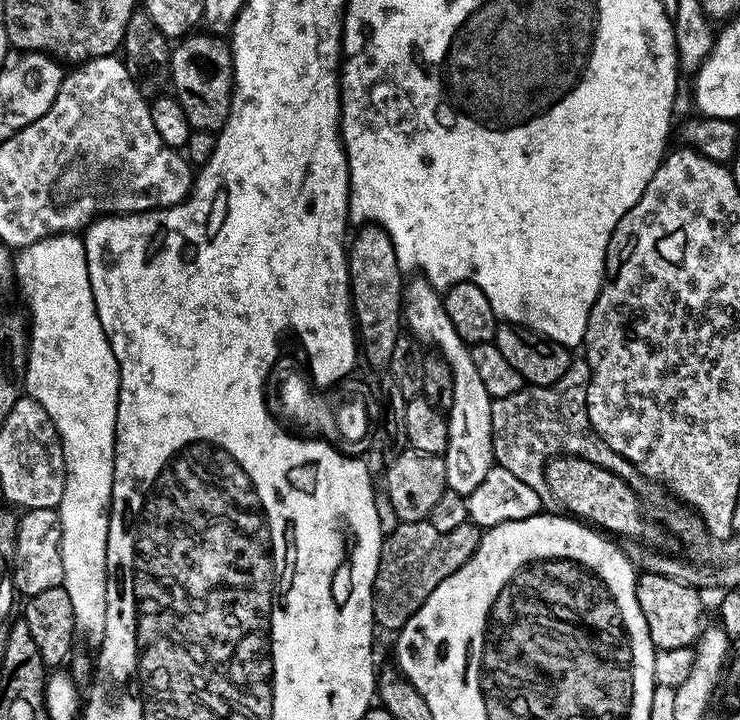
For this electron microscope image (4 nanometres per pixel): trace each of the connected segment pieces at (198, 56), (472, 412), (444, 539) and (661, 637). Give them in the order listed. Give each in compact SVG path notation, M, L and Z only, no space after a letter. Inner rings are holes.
M189 34L170 52L170 88L186 114L186 122L198 132L219 133L232 105L232 46L223 35Z
M416 274L405 283L402 293L402 320L407 331L421 345L429 344L440 359L446 361L452 375L452 405L446 410L448 441L442 455L448 491L457 492L466 498L471 492L478 490L488 471L494 467L492 396L486 394L486 386L482 386L482 377L474 366L471 347L465 344L458 330L454 330L454 322L450 322L446 314L441 293L426 277Z
M427 520L410 522L409 524L400 523L394 531L387 533L384 538L384 545L378 558L378 574L374 578L372 587L372 618L377 625L384 628L398 630L407 620L430 598L432 591L442 582L442 578L450 578L458 566L462 566L474 554L478 546L482 532L475 524L469 522L462 526L457 526L455 530L449 532L439 532L430 526Z
M641 571L636 578L636 597L646 618L652 644L658 650L678 650L692 648L700 639L705 627L704 604L700 601L701 593L693 585L684 584L681 580L670 578L666 574Z

